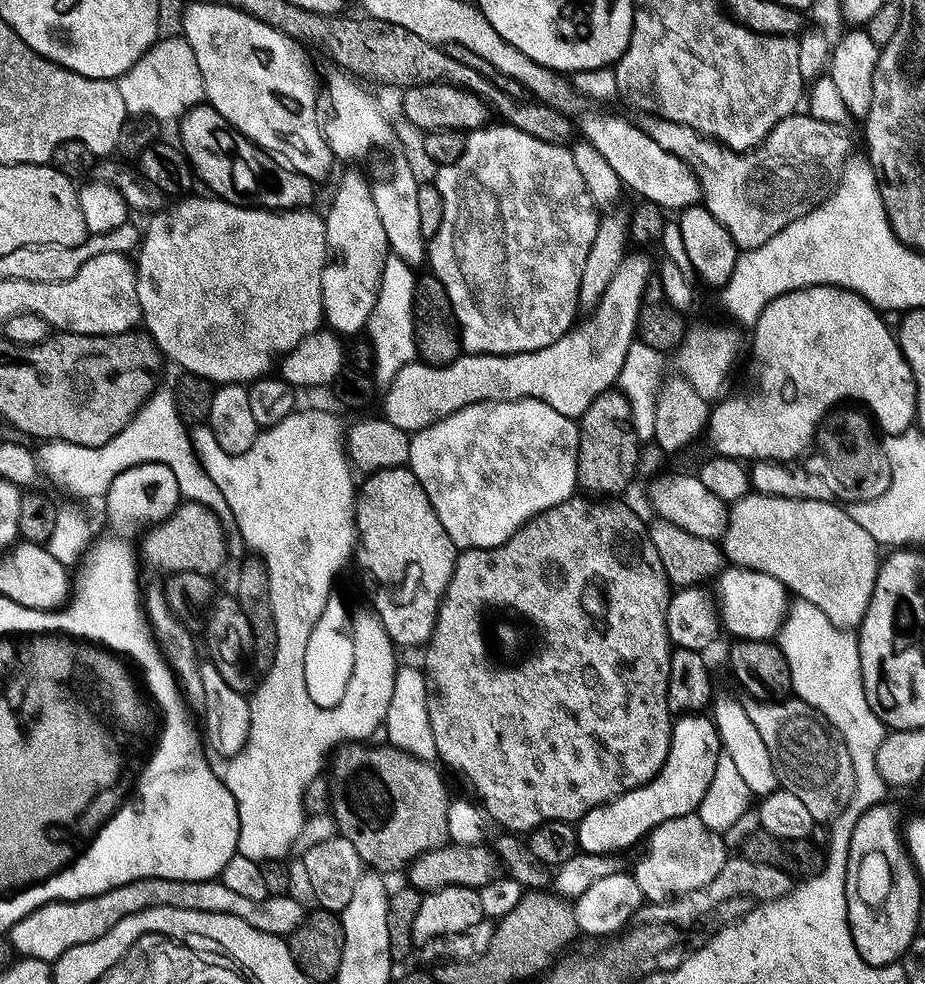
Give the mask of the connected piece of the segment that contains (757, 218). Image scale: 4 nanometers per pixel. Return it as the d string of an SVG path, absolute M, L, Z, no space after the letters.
M655 114L645 115L642 127L647 136L654 138L654 142L662 146L662 150L674 154L682 162L688 164L692 173L700 179L703 206L708 208L710 214L729 231L738 249L747 250L770 242L770 238L774 238L774 234L790 226L790 222L810 214L819 204L823 204L825 198L840 183L844 164L850 159L853 149L851 150L852 140L848 137L847 127L819 120L811 114L800 115L793 114L782 118L782 122L778 122L770 130L767 138L749 152L733 152L732 149L717 144L715 140L701 136L698 130L690 126L661 120Z

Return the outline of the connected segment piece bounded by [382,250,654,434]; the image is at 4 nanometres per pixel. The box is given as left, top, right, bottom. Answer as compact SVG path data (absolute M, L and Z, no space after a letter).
M632 250L629 251L622 262L618 266L618 270L615 271L614 278L610 280L609 286L606 286L606 290L603 291L602 298L596 304L595 308L591 311L591 316L586 322L582 323L580 326L575 325L569 329L569 332L558 340L558 342L552 343L548 347L543 347L542 350L523 352L518 355L478 355L476 353L465 353L462 354L458 359L456 359L452 364L448 364L446 367L430 367L429 364L413 361L407 364L395 375L392 381L389 381L387 385L388 392L384 398L384 412L382 412L383 417L393 422L394 426L398 426L408 433L416 432L418 429L424 429L428 425L432 425L436 421L444 420L452 413L456 413L460 409L464 409L468 405L474 405L482 401L514 401L514 400L536 400L540 402L546 402L548 406L553 407L560 414L565 414L565 416L572 419L579 419L590 406L590 402L594 398L600 396L602 393L609 391L618 381L622 368L622 364L625 362L626 354L629 353L629 348L634 343L640 319L640 306L643 300L644 293L647 291L647 286L650 282L651 277L650 272L654 270L654 262L652 264L649 256L644 253L644 250Z

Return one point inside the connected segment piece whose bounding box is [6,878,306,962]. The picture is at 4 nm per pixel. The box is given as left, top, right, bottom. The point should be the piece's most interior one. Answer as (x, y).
(46, 933)

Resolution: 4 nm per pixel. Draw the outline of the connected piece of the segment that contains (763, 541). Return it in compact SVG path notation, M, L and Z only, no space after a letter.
M755 490L749 491L747 496L729 507L722 551L729 565L752 568L755 572L765 572L778 578L789 593L818 606L822 614L830 616L840 607L840 612L844 615L843 627L849 630L859 629L864 620L882 563L881 553L876 553L876 540L870 538L870 534L866 534L866 530L862 530L858 522L854 522L847 507L831 500L810 501L768 496Z

